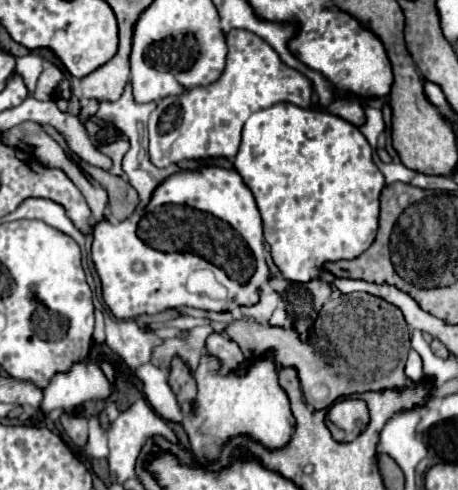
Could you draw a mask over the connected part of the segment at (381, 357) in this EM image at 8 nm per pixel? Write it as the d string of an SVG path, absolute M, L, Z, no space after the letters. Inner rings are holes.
M369 293L341 295L339 299L325 303L315 323L313 343L301 343L297 335L293 335L293 329L263 327L245 321L231 323L225 335L241 347L245 359L255 359L267 353L271 355L273 349L271 359L277 365L293 367L297 371L305 401L313 409L327 409L337 399L349 395L385 389L403 391L411 385L403 373L411 349L409 327L403 313L395 305ZM325 363L329 363L329 367L325 367Z

